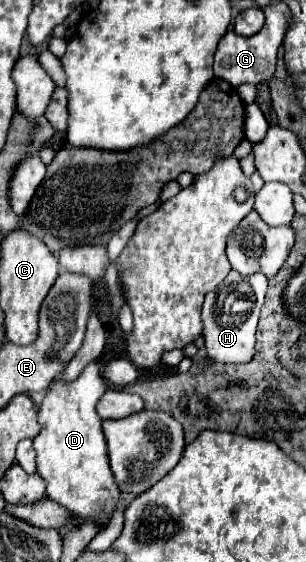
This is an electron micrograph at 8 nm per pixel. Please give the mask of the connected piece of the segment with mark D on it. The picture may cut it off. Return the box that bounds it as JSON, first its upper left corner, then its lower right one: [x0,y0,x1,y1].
[33,362,121,528]

